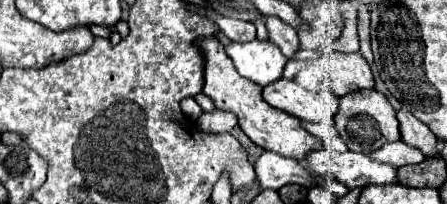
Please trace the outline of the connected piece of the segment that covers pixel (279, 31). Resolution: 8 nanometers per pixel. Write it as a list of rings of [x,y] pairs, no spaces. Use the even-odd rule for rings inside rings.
[[[276,16],[266,18],[266,28],[268,28],[270,40],[274,40],[274,44],[278,44],[282,54],[286,58],[292,58],[292,54],[298,50],[298,34],[296,34],[296,30],[290,28],[290,24],[286,24],[284,20],[278,20]]]

